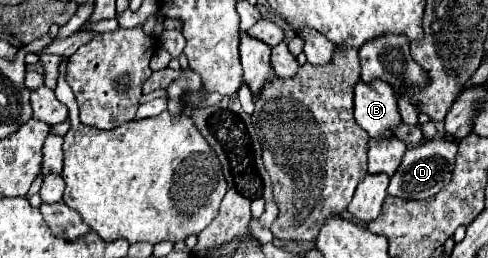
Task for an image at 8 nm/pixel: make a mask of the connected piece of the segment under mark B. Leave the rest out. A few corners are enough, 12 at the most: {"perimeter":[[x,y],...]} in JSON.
{"perimeter":[[384,80],[356,82],[354,116],[370,136],[402,124]]}

